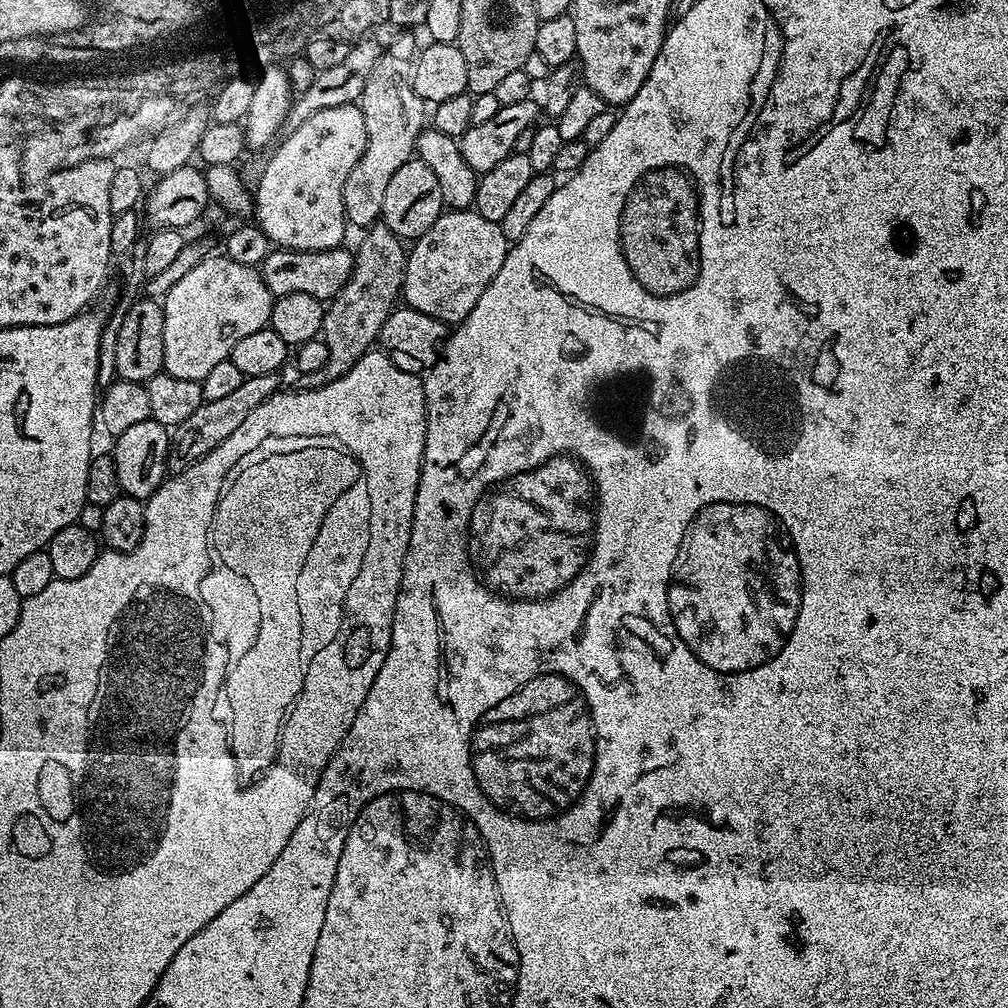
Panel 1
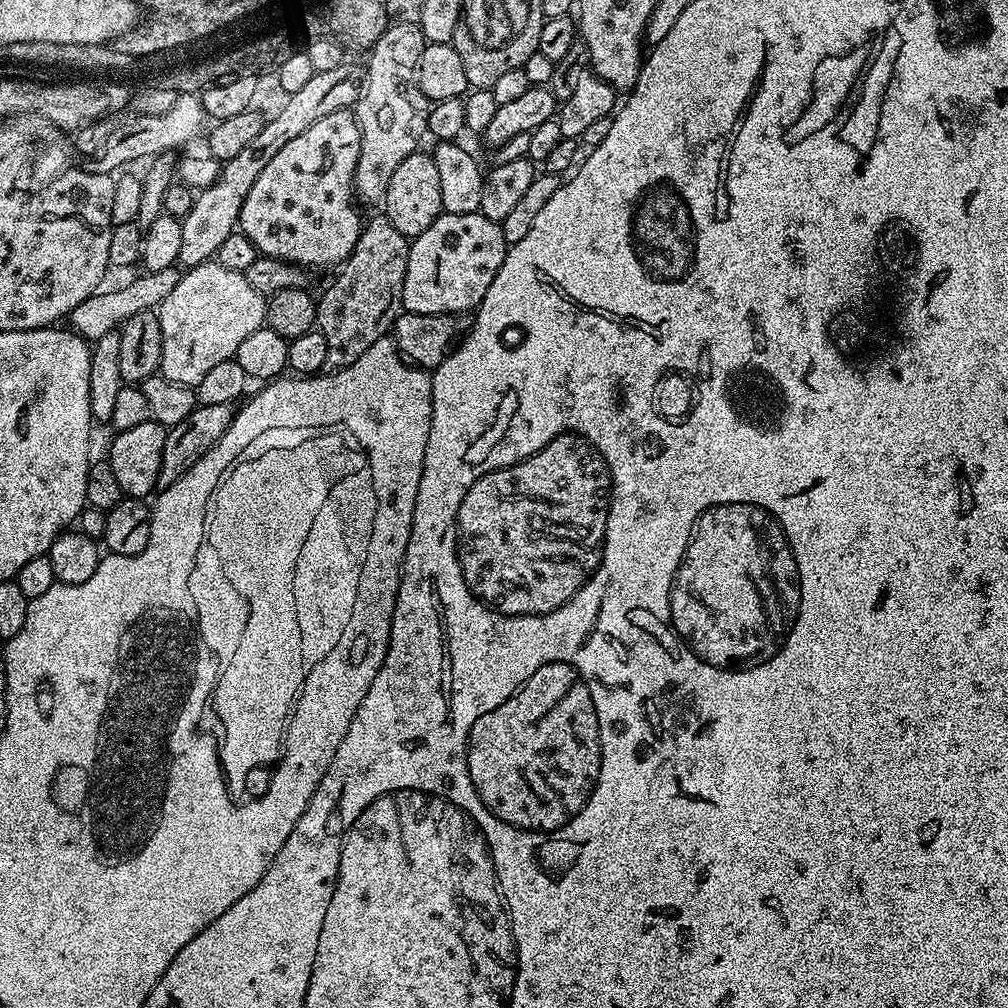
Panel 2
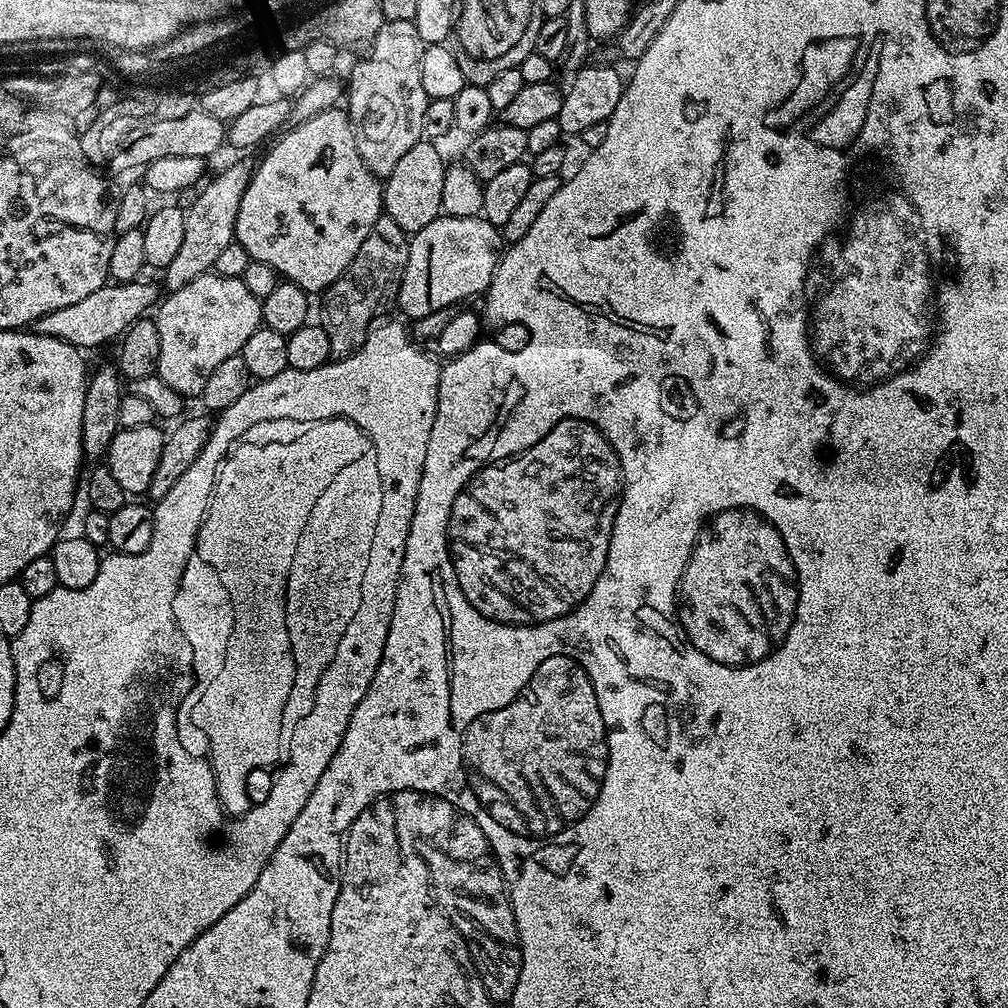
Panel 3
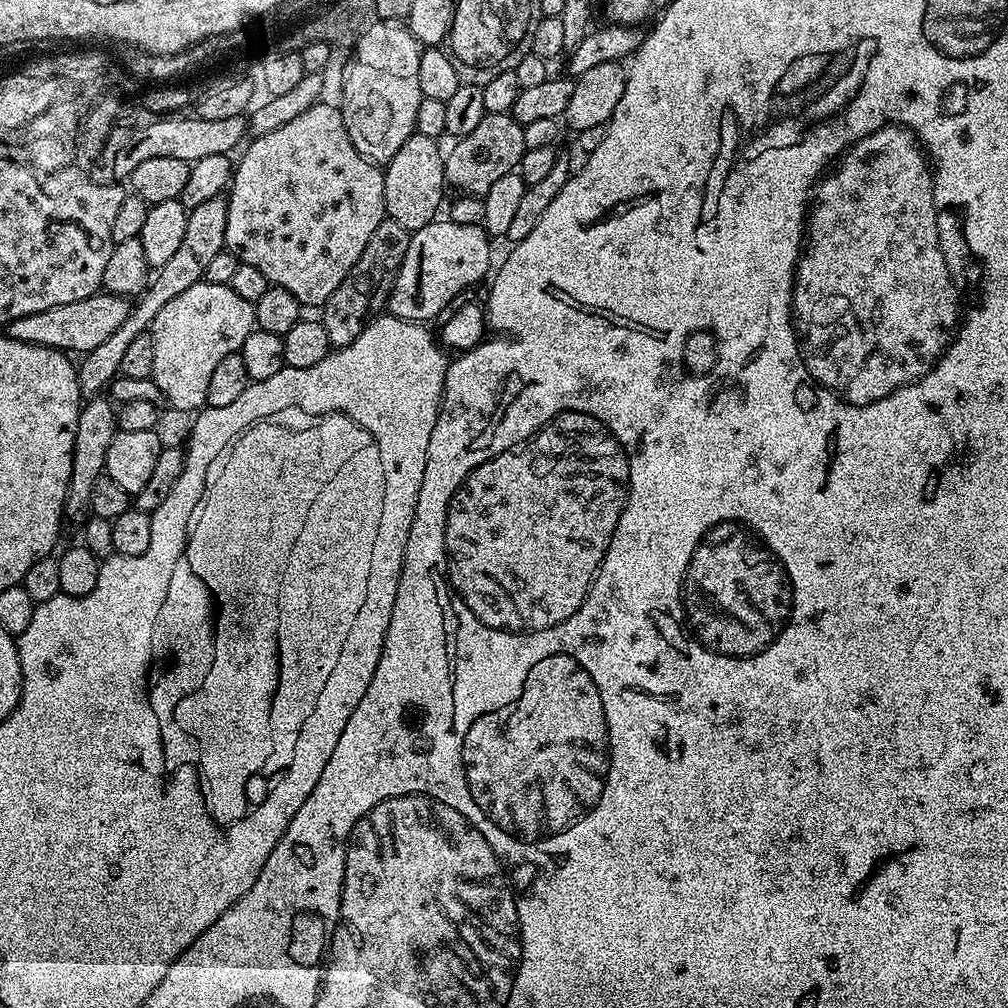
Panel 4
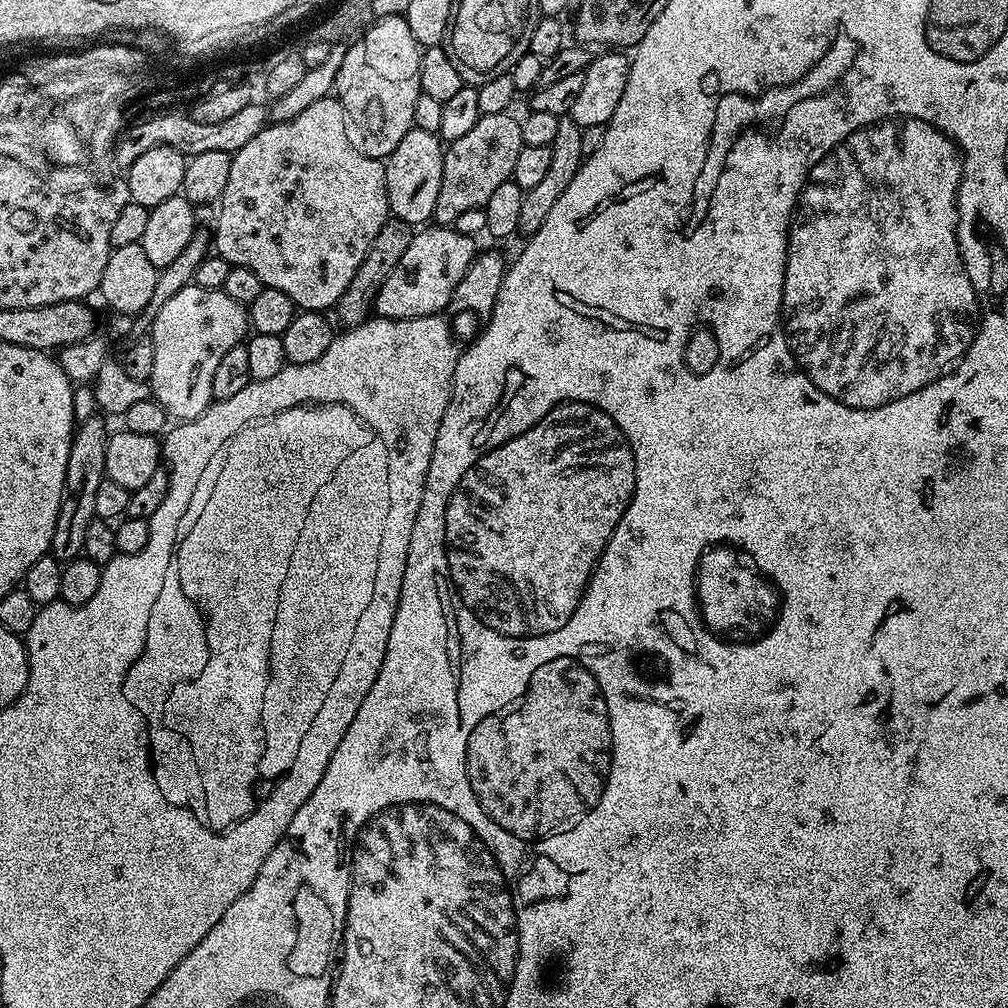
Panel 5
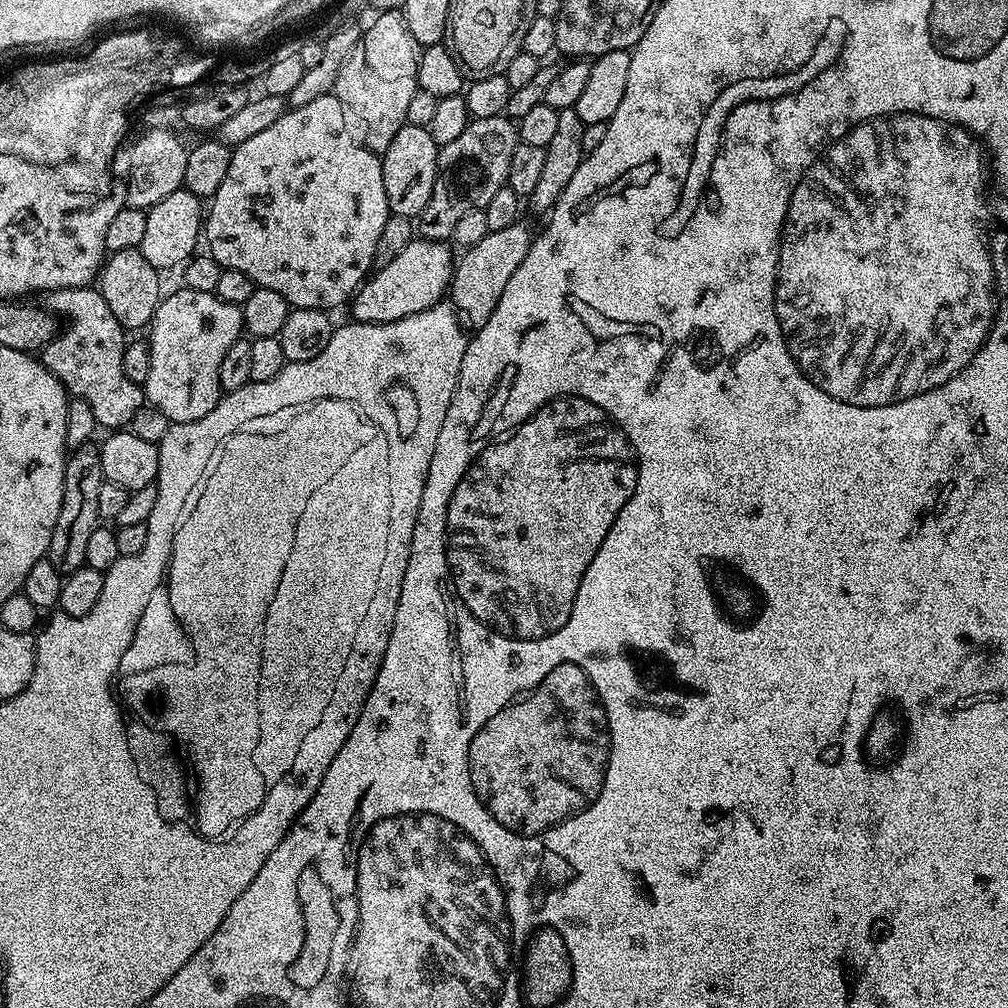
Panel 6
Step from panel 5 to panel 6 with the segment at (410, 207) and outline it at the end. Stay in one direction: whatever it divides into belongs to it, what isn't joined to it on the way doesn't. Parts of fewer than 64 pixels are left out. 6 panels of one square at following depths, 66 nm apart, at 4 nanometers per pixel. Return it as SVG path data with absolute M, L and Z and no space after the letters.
M405 122L394 134L394 142L380 156L382 166L382 186L386 186L389 213L419 217L434 194L434 182L438 170L438 145L426 128Z

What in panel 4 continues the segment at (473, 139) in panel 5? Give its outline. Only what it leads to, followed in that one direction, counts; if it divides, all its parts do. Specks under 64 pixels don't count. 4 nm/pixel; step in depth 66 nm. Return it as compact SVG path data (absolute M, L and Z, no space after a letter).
M489 112L484 115L482 122L478 122L475 130L470 130L470 134L459 137L452 149L447 149L444 157L444 182L449 189L460 187L461 193L483 198L486 190L498 182L498 178L503 178L505 174L517 171L520 160L526 151L526 138L524 137L524 125L516 121L516 117L506 112Z

